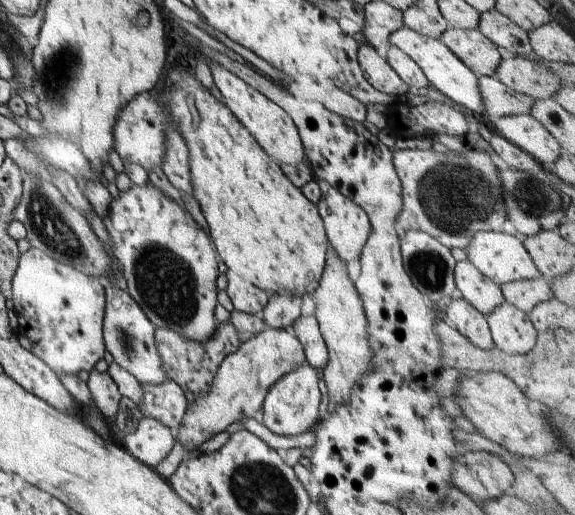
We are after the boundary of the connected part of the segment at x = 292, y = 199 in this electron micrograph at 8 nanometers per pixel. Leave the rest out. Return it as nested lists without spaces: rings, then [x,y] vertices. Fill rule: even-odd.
[[[173,69],[166,81],[165,91],[157,91],[157,95],[188,147],[192,193],[208,223],[208,233],[219,257],[235,275],[265,290],[269,296],[289,293],[302,297],[304,291],[310,295],[321,279],[329,247],[324,221],[316,204],[287,179],[280,164],[267,155],[230,109],[199,82],[195,73]]]

